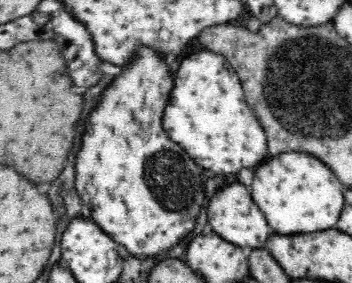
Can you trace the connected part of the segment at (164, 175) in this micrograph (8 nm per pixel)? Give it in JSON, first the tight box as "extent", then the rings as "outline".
{"extent":[75,48,207,260],"outline":[[[143,48],[133,62],[125,66],[126,69],[123,67],[113,86],[107,88],[99,108],[89,118],[83,146],[77,156],[75,188],[90,210],[90,219],[133,258],[145,260],[173,250],[193,232],[205,204],[207,180],[191,156],[181,146],[173,144],[161,128],[163,112],[169,102],[167,98],[173,88],[169,70],[149,48]]]}

